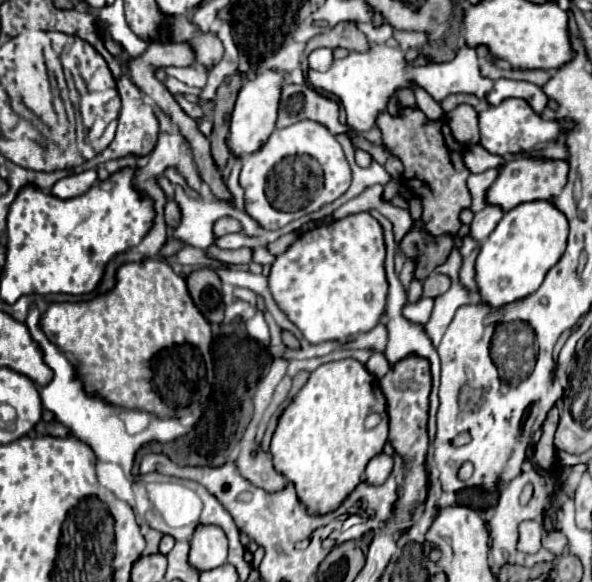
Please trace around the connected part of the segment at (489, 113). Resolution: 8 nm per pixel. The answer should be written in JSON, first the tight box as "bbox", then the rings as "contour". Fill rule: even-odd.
{"bbox":[478,99,574,157],"contour":[[[506,99],[498,107],[486,107],[478,113],[480,145],[500,157],[510,157],[510,155],[524,155],[532,151],[538,143],[546,141],[556,141],[558,135],[570,131],[574,127],[570,121],[548,121],[542,119],[538,113],[532,111],[532,107],[524,99]]]}

